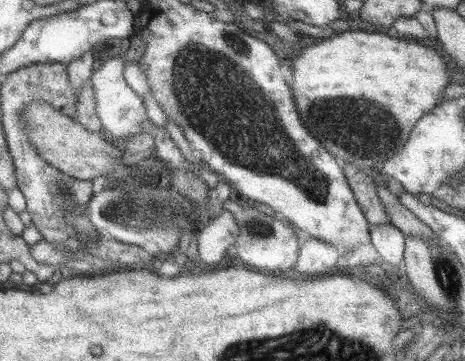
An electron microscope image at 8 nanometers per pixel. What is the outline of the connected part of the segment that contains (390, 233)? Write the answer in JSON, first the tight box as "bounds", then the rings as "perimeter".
{"bounds":[368,223,404,267],"perimeter":[[[383,223],[371,226],[368,239],[382,265],[396,267],[402,260],[404,237],[404,234],[391,223]]]}

